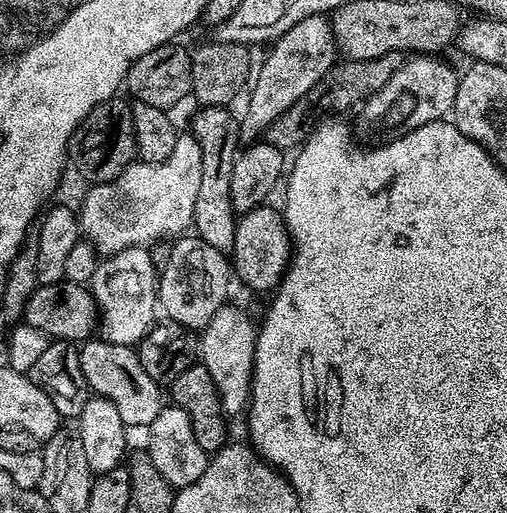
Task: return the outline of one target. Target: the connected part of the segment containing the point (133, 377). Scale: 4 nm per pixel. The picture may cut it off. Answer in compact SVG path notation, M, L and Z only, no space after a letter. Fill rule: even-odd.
M87 340L79 346L81 372L88 387L98 397L107 398L121 412L124 426L150 427L151 422L159 415L165 405L165 398L159 395L159 386L151 379L151 374L139 363L136 351L130 346L118 346L102 340Z

